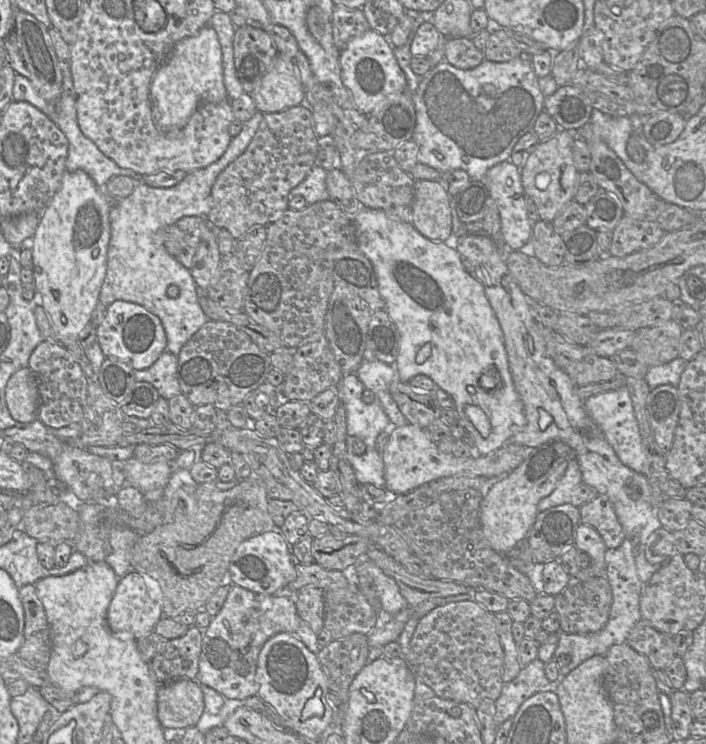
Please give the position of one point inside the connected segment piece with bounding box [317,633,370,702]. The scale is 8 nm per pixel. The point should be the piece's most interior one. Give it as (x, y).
(341, 659)

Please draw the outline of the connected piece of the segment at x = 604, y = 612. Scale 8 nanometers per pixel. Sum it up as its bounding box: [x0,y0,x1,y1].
[555,577,612,634]

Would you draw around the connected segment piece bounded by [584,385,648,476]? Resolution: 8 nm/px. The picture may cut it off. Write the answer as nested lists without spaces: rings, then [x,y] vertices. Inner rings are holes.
[[[624,385],[615,390],[592,395],[585,400],[584,405],[590,417],[602,429],[607,442],[613,448],[620,461],[635,472],[646,476],[648,471],[646,448],[643,445],[628,388]]]

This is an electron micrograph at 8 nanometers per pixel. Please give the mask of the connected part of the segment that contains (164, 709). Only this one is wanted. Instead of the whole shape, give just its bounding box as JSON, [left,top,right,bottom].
[157,678,203,728]

